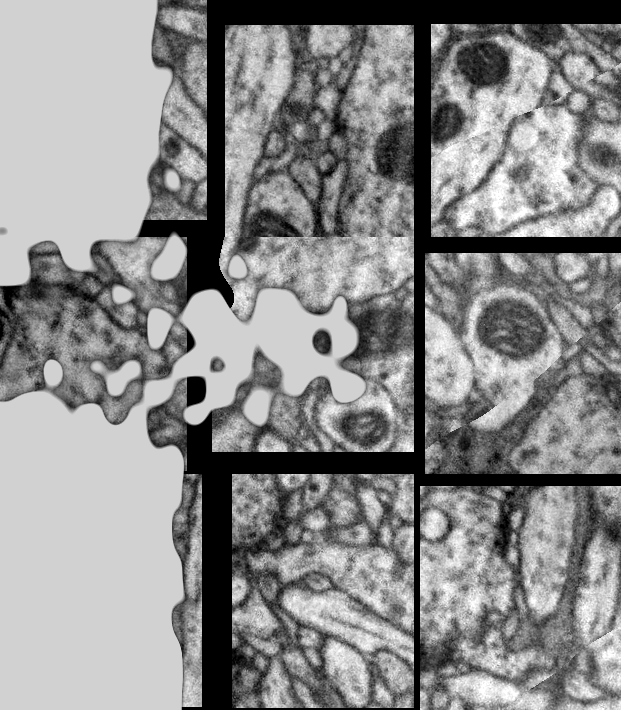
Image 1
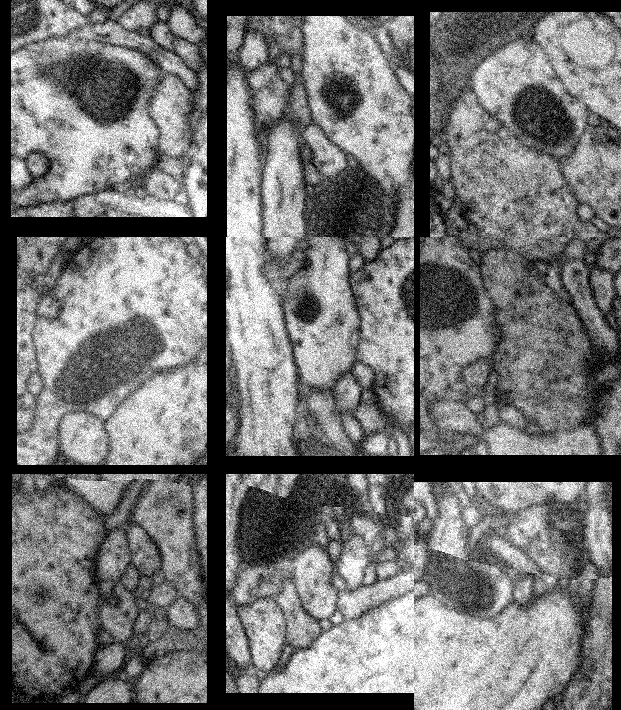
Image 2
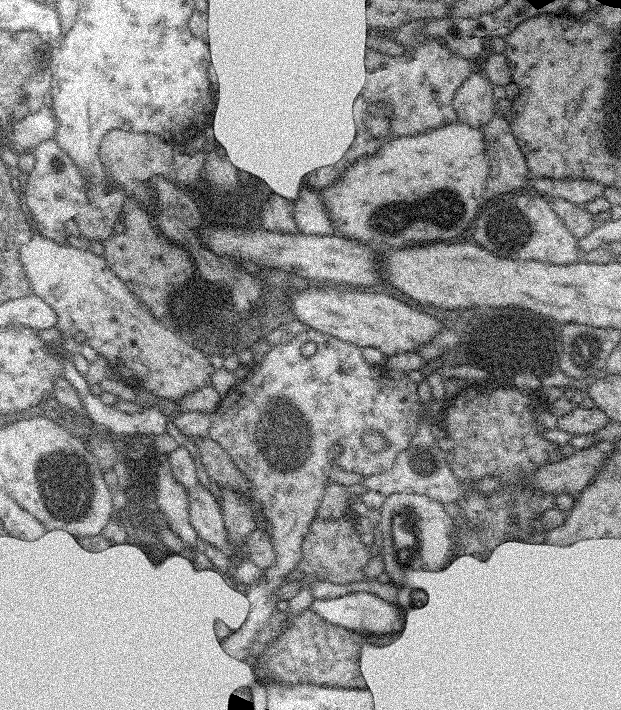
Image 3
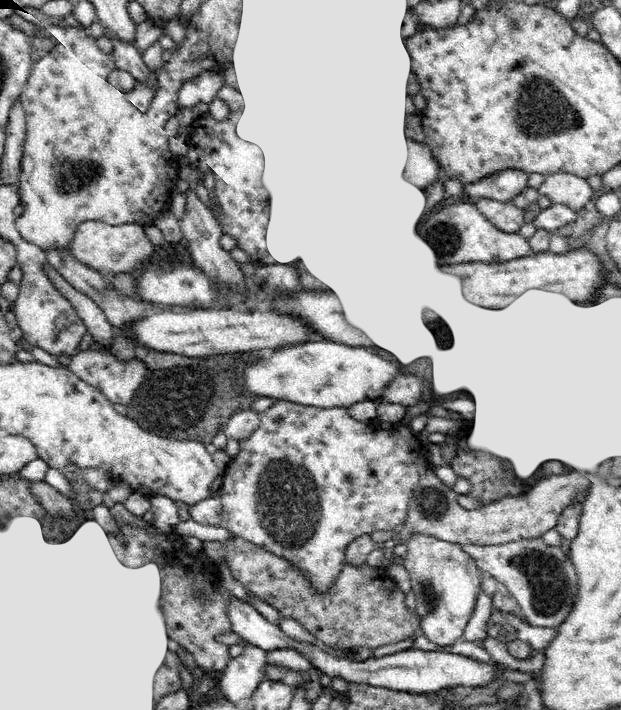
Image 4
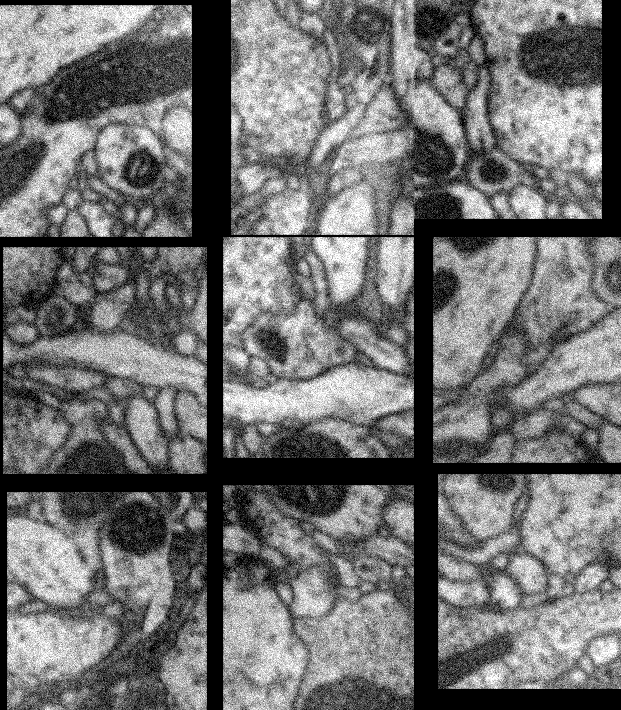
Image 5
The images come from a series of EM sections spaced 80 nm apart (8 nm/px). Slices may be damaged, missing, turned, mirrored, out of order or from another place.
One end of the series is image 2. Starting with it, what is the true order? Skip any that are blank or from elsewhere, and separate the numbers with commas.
2, 4, 3, 1, 5

